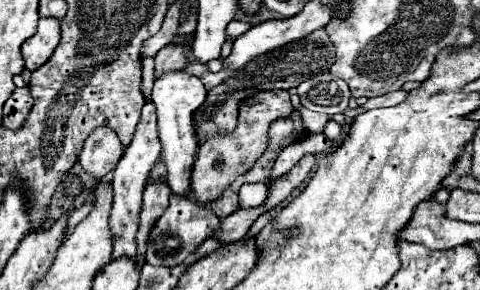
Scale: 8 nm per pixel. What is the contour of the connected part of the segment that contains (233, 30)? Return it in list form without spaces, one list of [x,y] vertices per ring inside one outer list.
[[[232,20],[227,28],[226,34],[231,37],[238,37],[239,35],[245,33],[251,28],[251,25],[248,22],[239,21],[239,20]]]

